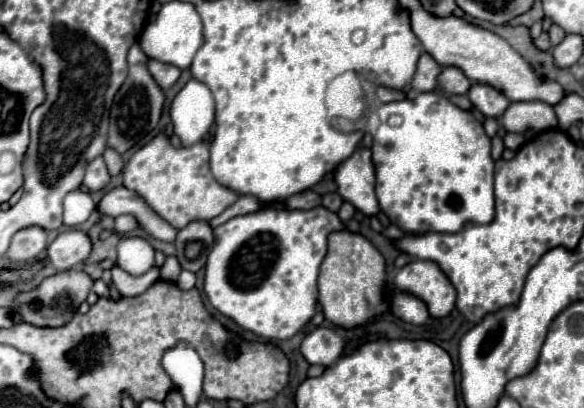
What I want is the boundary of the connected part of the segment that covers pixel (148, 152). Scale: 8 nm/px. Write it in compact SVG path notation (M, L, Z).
M160 133L132 155L132 159L122 171L124 187L144 197L144 201L174 229L182 229L184 225L196 219L208 221L212 217L218 217L238 199L236 191L220 185L212 177L208 157L210 141L200 141L192 147L172 147L170 139Z

